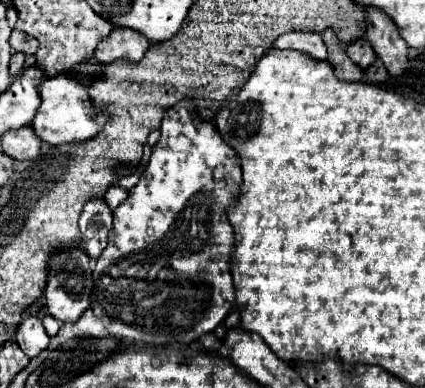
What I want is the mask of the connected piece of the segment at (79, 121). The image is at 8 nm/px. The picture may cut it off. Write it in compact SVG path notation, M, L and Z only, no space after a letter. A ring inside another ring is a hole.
M54 75L44 79L38 85L38 95L40 95L40 107L30 123L30 127L34 129L34 133L50 145L62 145L62 143L84 143L88 139L92 139L102 125L108 121L106 113L94 113L92 111L92 103L88 99L88 91L86 87L68 77L68 75Z

